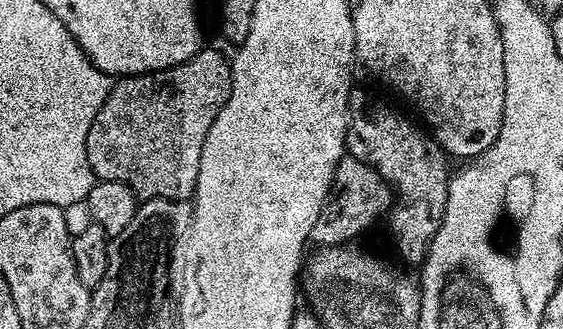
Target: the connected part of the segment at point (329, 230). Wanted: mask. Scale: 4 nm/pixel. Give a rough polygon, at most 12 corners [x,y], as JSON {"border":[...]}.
{"border":[[341,158],[314,220],[317,247],[343,246],[389,213],[393,187]]}

